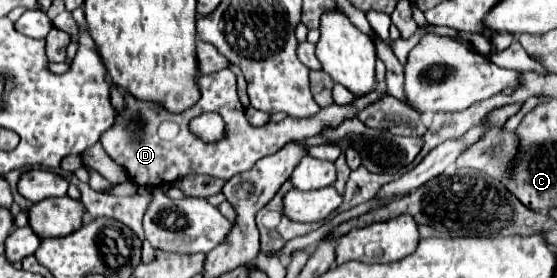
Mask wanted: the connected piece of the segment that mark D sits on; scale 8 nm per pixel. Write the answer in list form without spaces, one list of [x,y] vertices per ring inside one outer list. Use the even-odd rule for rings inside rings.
[[[230,68],[206,76],[198,76],[196,86],[200,90],[200,100],[186,112],[178,112],[178,114],[166,112],[162,104],[138,100],[124,90],[124,108],[116,114],[114,124],[102,134],[100,142],[106,154],[128,172],[132,182],[150,182],[150,186],[160,186],[162,182],[173,183],[186,174],[210,174],[212,178],[230,180],[234,174],[250,170],[260,158],[278,152],[286,142],[316,136],[326,126],[338,126],[342,120],[356,116],[360,108],[380,100],[382,96],[378,90],[374,90],[370,92],[370,96],[364,96],[354,104],[346,104],[346,106],[332,104],[328,108],[322,108],[312,118],[288,116],[278,124],[266,124],[262,128],[254,128],[248,124],[244,116],[244,108],[236,98],[236,76],[232,74]],[[204,112],[218,112],[224,120],[224,136],[218,142],[204,142],[190,130],[190,120]],[[168,118],[172,118],[172,122],[176,122],[180,128],[174,140],[162,140],[158,136],[158,126]]]

